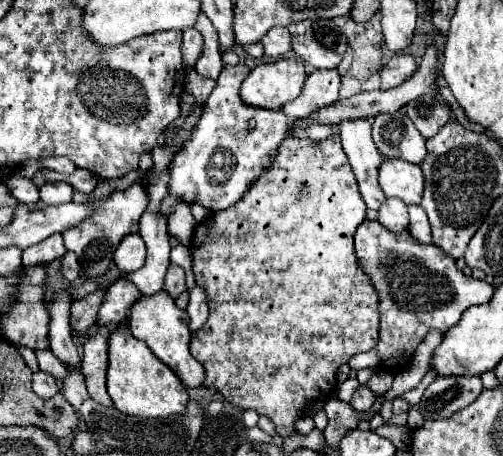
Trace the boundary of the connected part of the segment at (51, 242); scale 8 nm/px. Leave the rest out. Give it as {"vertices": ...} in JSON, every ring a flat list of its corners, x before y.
{"vertices":[[55,233,51,237,47,237,45,241,31,245,27,249,23,249,23,265,25,267,33,267,33,265,45,265,53,259,61,259,65,253,65,245,63,245,63,237,61,233]]}

